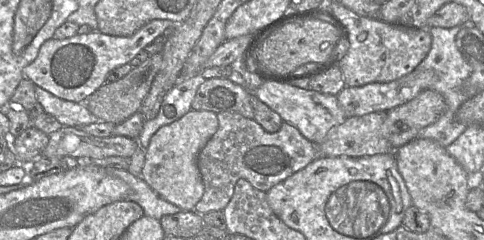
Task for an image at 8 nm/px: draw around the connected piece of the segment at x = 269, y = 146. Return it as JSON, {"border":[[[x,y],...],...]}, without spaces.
{"border":[[[221,112],[217,114],[217,118],[218,129],[197,158],[204,194],[194,212],[200,215],[223,211],[231,200],[239,179],[247,180],[254,188],[268,192],[273,186],[319,157],[317,147],[288,122],[283,121],[277,132],[269,133],[254,119],[238,113]]]}

